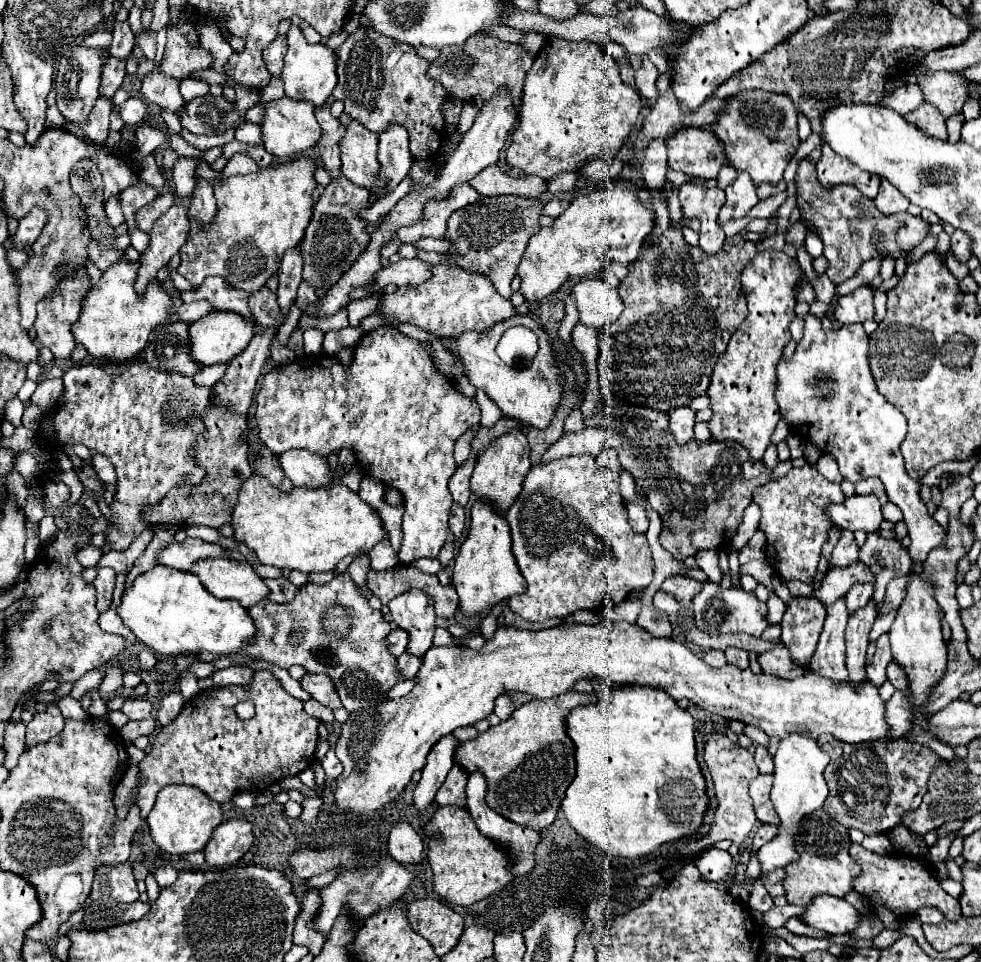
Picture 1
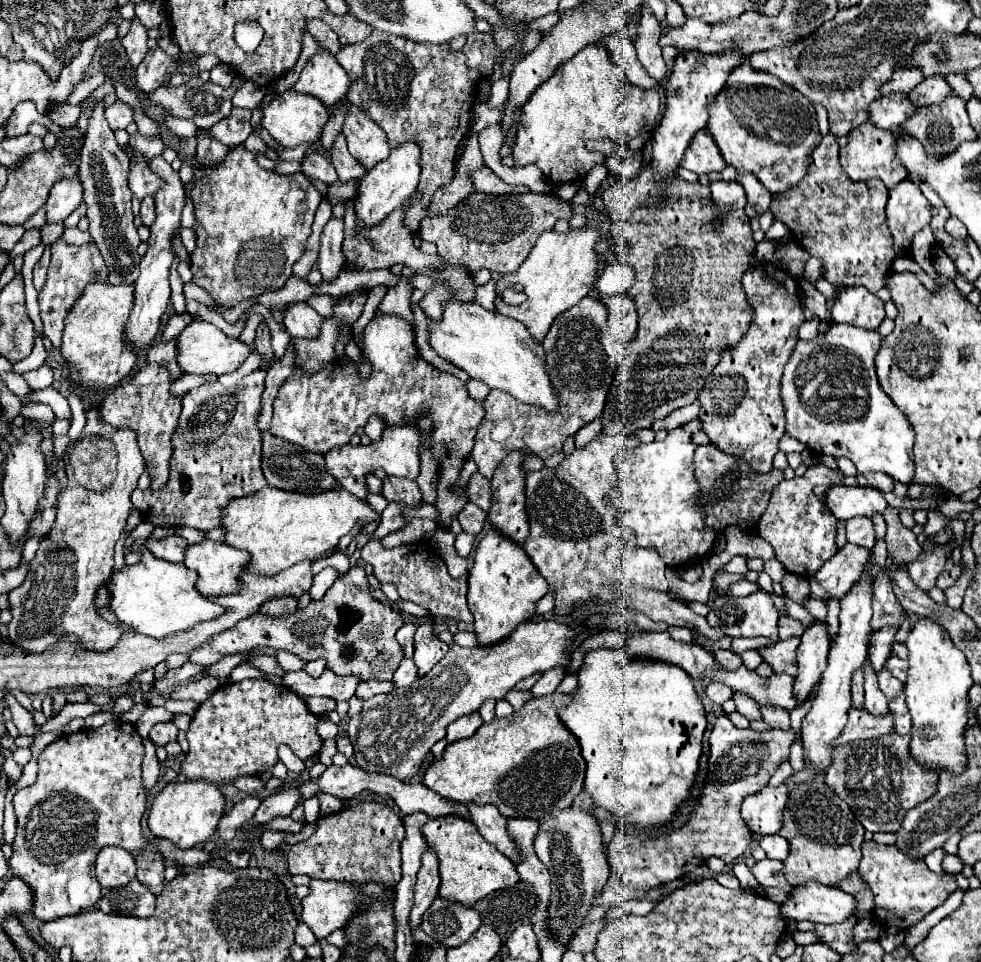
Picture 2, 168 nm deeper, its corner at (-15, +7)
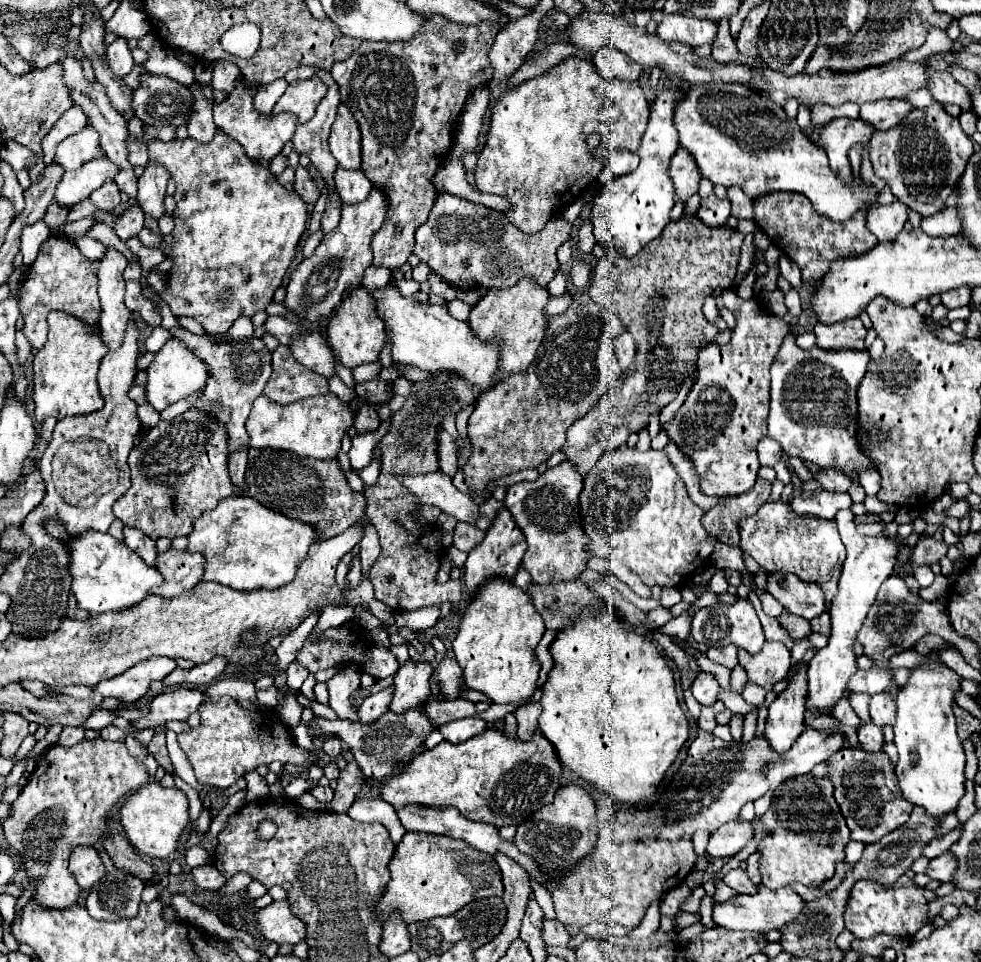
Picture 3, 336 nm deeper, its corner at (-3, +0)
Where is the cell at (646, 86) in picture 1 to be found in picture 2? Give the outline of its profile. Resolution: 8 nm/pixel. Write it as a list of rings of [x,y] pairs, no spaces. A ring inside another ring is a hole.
[[[642,5],[641,16],[642,21],[639,23],[639,29],[637,29],[637,35],[633,41],[635,53],[637,53],[637,59],[643,65],[643,69],[661,81],[667,75],[667,65],[661,57],[661,47],[659,47],[660,23],[646,5]]]

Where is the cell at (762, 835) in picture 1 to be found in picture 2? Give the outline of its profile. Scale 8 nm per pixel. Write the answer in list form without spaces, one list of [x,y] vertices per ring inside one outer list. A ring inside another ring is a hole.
[[[765,835],[765,837],[761,837],[759,847],[767,853],[767,859],[785,861],[785,857],[789,855],[789,843],[781,835]]]

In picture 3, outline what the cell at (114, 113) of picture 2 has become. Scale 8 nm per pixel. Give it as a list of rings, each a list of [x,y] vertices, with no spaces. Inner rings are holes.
[[[85,126],[81,132],[65,138],[55,152],[55,162],[65,170],[77,170],[91,160],[103,158],[103,146],[99,142],[99,132],[93,126]]]

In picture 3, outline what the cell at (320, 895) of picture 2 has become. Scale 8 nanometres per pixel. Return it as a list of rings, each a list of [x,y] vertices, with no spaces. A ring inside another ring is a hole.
[[[279,900],[263,908],[257,914],[257,922],[261,934],[271,942],[295,946],[299,942],[305,942],[307,938],[307,924],[293,914],[289,900]]]

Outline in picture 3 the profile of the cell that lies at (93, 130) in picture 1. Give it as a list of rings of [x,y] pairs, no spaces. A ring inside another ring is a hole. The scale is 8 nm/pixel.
[[[107,180],[105,186],[101,186],[99,190],[95,190],[95,194],[89,196],[89,200],[91,200],[97,208],[101,208],[101,210],[113,210],[113,208],[117,208],[119,202],[121,202],[119,196],[121,196],[121,192],[119,192],[119,188],[115,186],[115,182],[113,182],[113,180]]]

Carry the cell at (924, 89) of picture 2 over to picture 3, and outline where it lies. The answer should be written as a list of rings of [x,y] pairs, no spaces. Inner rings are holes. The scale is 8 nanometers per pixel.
[[[879,100],[879,102],[869,102],[861,106],[861,118],[869,124],[873,124],[877,130],[889,130],[891,126],[897,126],[907,118],[907,114],[913,110],[911,102],[903,100]]]

